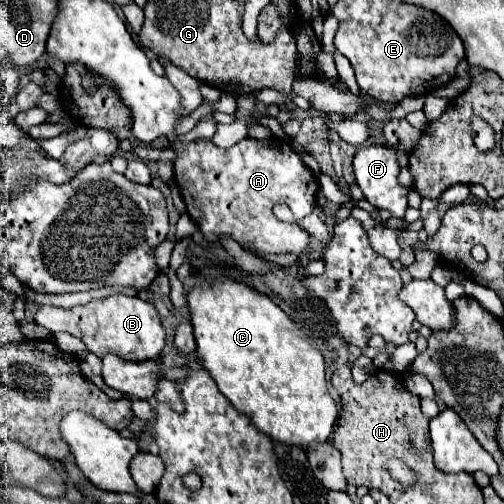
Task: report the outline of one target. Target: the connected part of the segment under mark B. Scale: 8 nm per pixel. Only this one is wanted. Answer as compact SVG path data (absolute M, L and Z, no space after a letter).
M124 293L94 299L86 305L78 305L72 309L42 305L34 321L46 327L50 333L66 331L82 339L86 347L98 357L114 353L126 361L148 361L160 357L160 351L164 347L164 327L160 323L156 307L150 301L144 301L140 297L128 297Z

